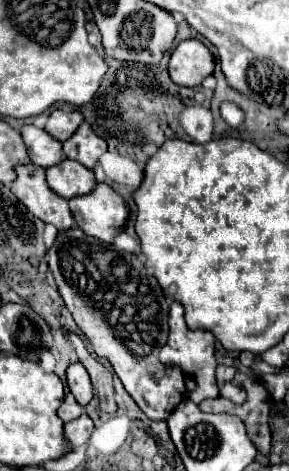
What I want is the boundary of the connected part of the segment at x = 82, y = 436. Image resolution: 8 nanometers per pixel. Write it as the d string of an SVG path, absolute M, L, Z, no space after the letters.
M82 413L74 421L64 423L64 439L68 439L68 447L74 449L74 447L84 445L90 439L92 429L94 429L94 423L86 413Z

